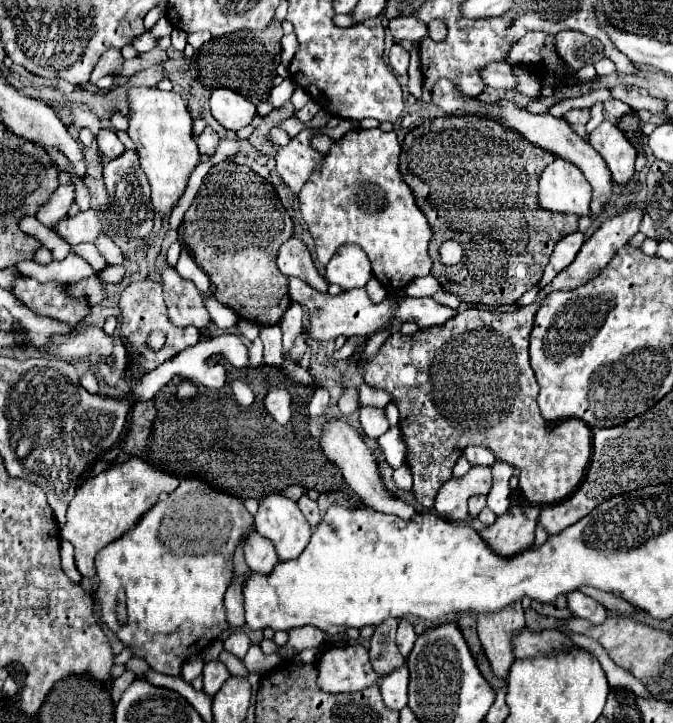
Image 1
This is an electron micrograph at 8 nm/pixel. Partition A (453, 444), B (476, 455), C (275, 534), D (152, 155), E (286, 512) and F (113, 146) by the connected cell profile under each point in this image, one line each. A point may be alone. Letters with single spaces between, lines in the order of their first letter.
A
B
C E
D
F

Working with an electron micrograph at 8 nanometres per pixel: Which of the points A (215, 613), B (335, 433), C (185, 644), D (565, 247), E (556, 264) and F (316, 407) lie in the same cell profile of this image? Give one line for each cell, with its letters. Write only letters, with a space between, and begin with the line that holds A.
A C
B
D E
F

